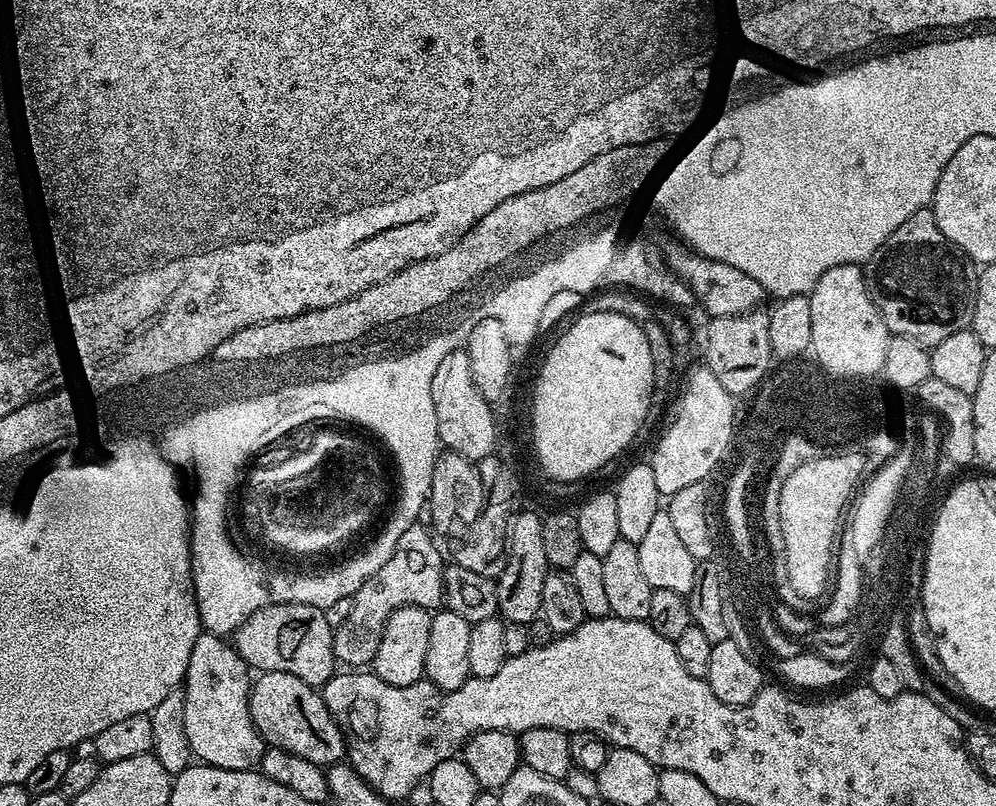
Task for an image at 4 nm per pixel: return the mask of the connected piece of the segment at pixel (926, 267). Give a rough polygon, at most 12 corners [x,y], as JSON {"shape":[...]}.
{"shape":[[918,210],[864,281],[892,336],[971,329],[977,265]]}

